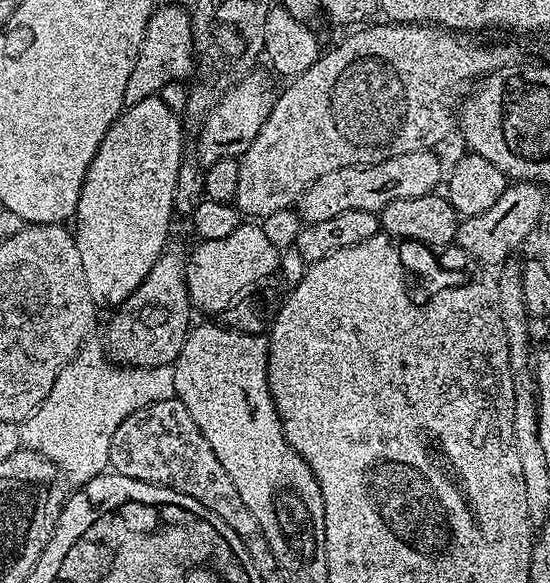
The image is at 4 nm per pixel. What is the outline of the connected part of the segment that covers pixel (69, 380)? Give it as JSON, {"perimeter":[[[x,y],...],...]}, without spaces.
{"perimeter":[[[93,343],[83,345],[72,362],[59,370],[51,394],[47,394],[39,407],[19,425],[22,448],[46,456],[77,486],[109,468],[111,438],[123,418],[143,406],[171,400],[177,395],[172,364],[154,368],[115,366],[106,349],[100,343]]]}

